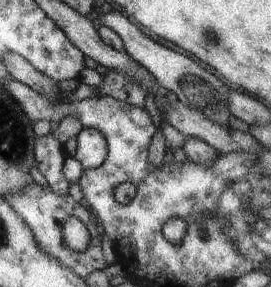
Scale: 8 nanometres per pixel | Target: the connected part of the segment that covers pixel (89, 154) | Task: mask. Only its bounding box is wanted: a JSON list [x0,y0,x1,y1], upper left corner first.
[75,127,109,169]

